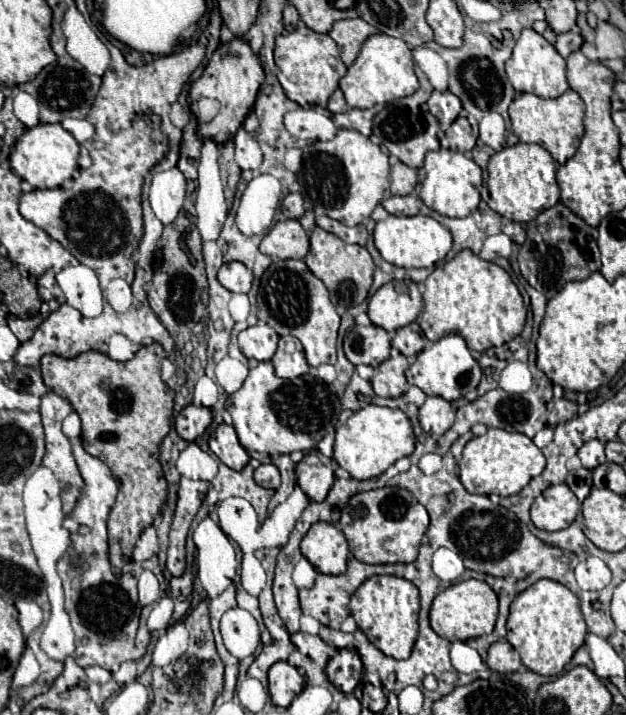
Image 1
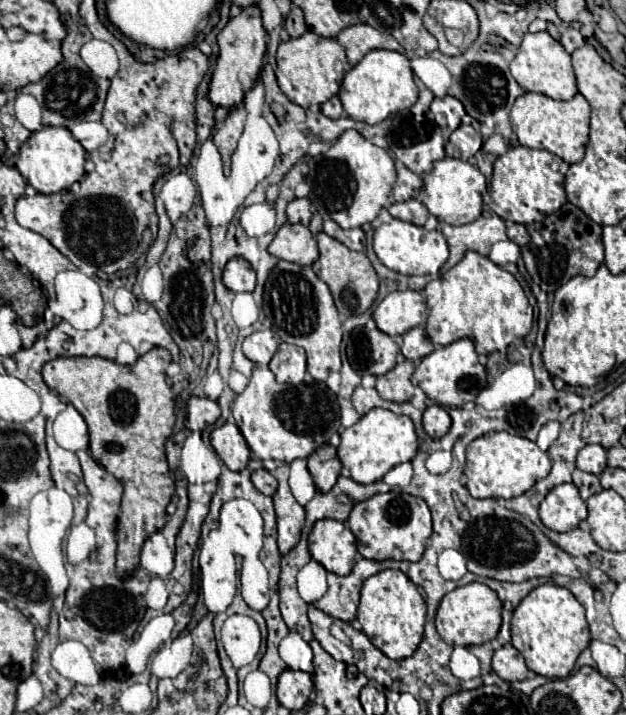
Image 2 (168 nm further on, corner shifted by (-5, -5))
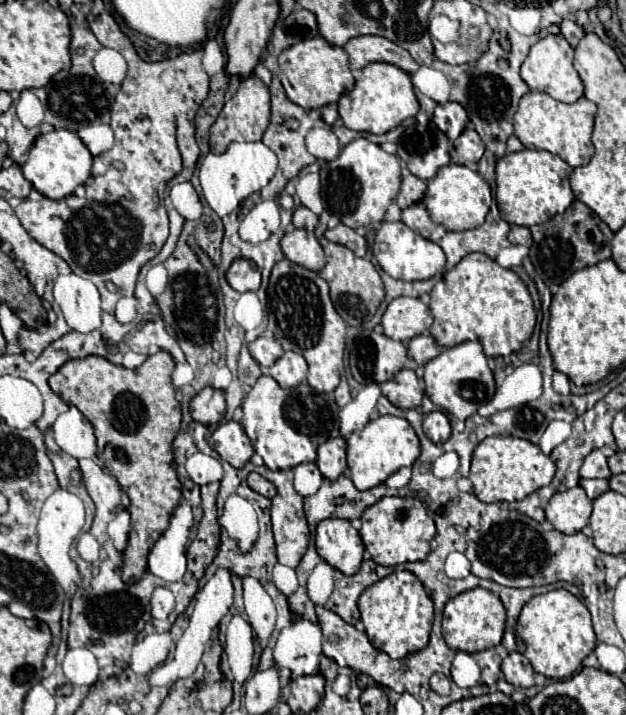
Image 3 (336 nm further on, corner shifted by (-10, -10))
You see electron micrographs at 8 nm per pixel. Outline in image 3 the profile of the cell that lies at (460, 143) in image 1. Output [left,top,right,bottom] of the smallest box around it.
[450,129,484,165]

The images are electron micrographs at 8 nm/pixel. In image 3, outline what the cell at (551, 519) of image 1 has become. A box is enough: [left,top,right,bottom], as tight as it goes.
[546,486,592,534]

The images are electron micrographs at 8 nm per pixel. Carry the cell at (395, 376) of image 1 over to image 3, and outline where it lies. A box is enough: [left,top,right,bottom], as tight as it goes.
[380,368,424,408]

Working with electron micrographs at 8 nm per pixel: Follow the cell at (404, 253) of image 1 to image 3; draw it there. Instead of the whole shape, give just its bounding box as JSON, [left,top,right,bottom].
[374,222,446,280]

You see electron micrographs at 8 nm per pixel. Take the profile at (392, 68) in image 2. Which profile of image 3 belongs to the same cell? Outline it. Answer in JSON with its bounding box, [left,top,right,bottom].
[338,62,420,134]

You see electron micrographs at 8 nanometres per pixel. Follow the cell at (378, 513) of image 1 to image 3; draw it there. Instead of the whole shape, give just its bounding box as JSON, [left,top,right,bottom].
[360,498,434,566]

